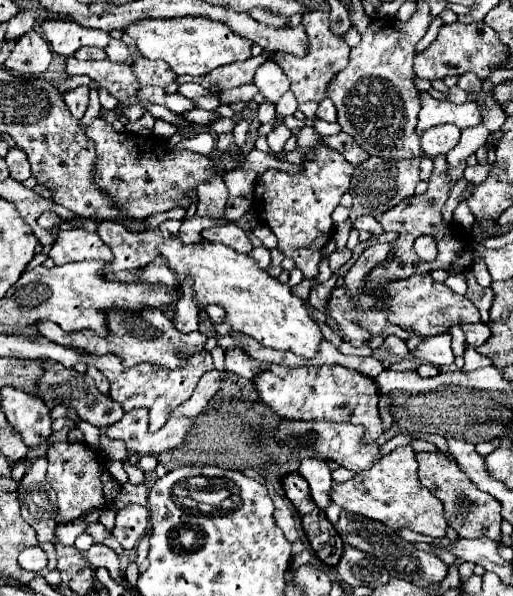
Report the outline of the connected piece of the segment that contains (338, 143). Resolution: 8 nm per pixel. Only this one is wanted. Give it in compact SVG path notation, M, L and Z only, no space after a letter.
M344 132L334 134L334 136L322 136L320 142L322 142L326 148L332 148L332 150L340 152L350 164L356 164L356 166L362 164L362 160L366 160L366 156L368 156L368 152L362 150L362 148L356 144L356 140L354 140L350 134L344 134Z

